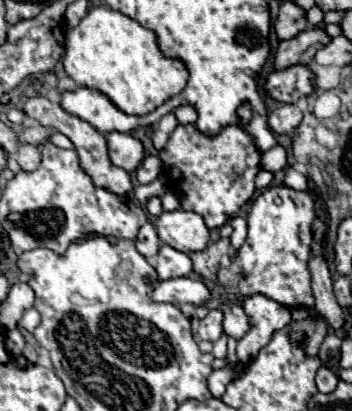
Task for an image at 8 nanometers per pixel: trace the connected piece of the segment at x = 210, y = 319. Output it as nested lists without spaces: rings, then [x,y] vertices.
[[[213,309],[213,311],[209,311],[209,315],[205,319],[201,319],[197,335],[203,341],[217,341],[221,337],[221,333],[223,333],[221,323],[223,323],[223,311],[221,309]]]

